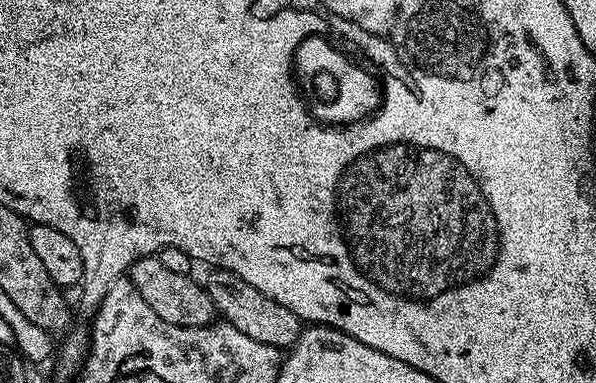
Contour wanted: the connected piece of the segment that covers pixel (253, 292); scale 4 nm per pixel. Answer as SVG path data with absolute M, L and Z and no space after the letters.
M215 269L210 274L208 280L205 279L204 285L215 311L219 313L223 321L232 324L246 336L261 343L272 344L279 350L294 345L302 331L301 319L298 319L294 312L289 311L282 304L277 304L271 297L264 296L262 292L253 288L252 284L241 280L235 273Z

